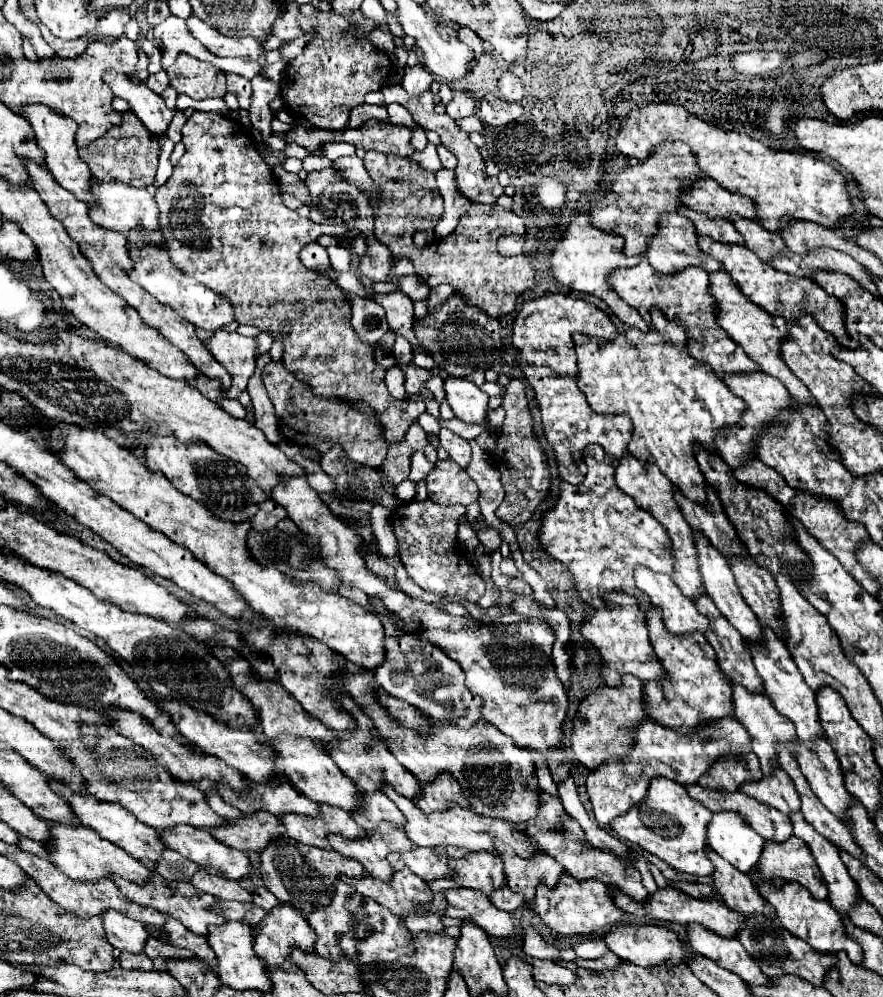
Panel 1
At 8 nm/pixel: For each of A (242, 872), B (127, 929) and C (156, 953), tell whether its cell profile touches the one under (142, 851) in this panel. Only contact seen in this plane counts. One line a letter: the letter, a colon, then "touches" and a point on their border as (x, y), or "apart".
A: touches (162, 840)
B: apart
C: apart

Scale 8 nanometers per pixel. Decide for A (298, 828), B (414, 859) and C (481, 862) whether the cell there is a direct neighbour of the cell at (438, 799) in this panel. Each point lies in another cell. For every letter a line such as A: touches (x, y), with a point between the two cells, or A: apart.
A: apart
B: apart
C: apart

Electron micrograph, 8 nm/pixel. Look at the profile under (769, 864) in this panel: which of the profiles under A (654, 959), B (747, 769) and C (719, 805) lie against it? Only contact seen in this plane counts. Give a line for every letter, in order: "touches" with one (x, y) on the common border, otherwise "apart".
A: apart
B: apart
C: touches (780, 842)

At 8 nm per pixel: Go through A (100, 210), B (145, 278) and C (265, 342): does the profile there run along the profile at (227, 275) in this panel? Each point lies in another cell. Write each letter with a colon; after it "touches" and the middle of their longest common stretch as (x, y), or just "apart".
A: touches (158, 212)
B: touches (193, 277)
C: touches (270, 333)

